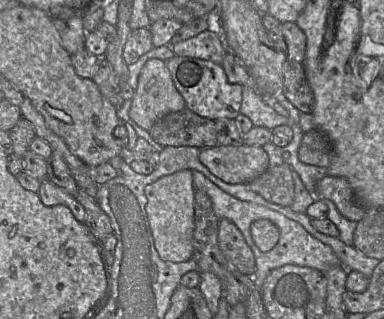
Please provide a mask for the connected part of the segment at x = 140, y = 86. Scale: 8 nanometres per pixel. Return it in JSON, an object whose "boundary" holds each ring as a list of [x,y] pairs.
{"boundary":[[[157,58],[146,61],[131,98],[129,117],[149,131],[158,119],[185,107],[184,98],[172,81],[166,61]]]}

